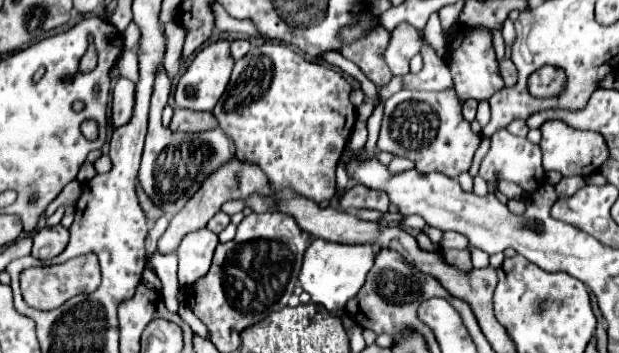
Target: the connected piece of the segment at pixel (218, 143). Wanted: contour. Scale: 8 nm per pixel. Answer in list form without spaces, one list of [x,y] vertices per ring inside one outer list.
[[[159,70],[159,78],[155,80],[155,90],[151,96],[151,112],[149,112],[149,132],[145,140],[145,150],[141,158],[141,168],[137,174],[137,180],[143,188],[143,192],[153,200],[155,206],[159,206],[167,218],[175,216],[187,200],[199,190],[205,178],[209,178],[217,168],[231,162],[235,158],[235,146],[231,138],[215,128],[207,132],[173,132],[161,122],[161,110],[167,104],[171,82],[165,76],[165,70]]]

